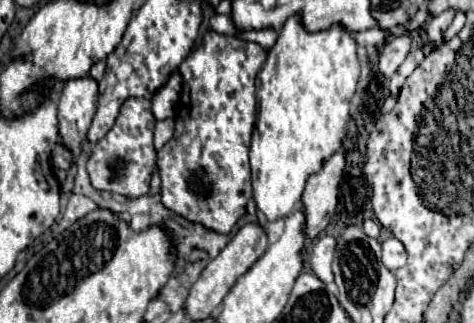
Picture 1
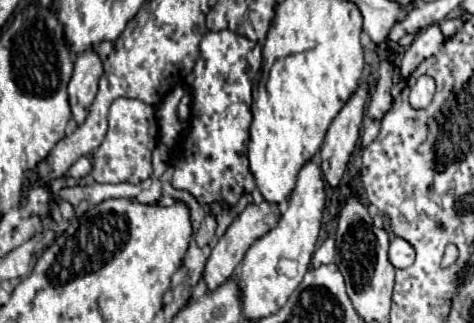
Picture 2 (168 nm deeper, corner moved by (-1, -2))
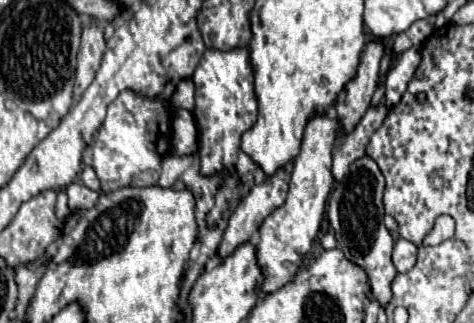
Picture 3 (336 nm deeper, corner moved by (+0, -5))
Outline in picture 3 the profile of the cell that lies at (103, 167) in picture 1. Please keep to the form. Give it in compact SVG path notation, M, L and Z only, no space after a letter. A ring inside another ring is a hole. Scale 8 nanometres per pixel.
M120 92L120 96L108 106L108 116L96 134L92 152L92 168L102 184L102 192L114 192L124 186L154 186L160 176L162 156L166 158L170 154L170 112L166 104L144 100L134 92Z

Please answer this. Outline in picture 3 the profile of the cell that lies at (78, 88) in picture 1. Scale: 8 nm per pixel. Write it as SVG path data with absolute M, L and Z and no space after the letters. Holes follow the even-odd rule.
M92 22L82 32L82 44L80 44L78 68L76 68L76 84L74 84L76 100L80 100L84 90L92 84L92 80L102 64L104 52L106 52L106 40L102 36L102 30Z

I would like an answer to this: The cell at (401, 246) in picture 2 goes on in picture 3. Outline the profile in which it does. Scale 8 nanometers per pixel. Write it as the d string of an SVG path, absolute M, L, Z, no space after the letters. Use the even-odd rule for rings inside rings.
M400 238L394 244L394 252L392 252L392 262L394 262L396 270L398 272L408 272L416 264L416 252L418 252L416 244L412 244L410 240Z

